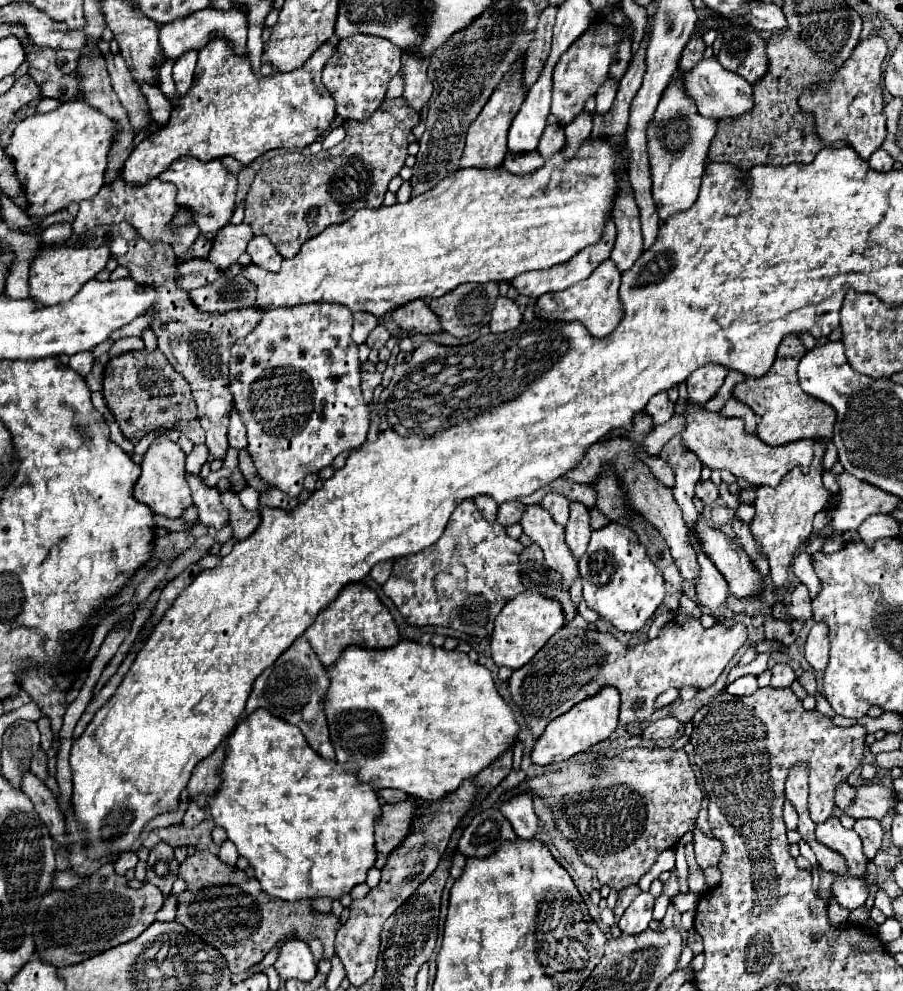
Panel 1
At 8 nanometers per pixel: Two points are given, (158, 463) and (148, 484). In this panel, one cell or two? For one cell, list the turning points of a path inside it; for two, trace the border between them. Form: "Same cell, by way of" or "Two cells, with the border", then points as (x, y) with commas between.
Same cell, by way of (148, 472)

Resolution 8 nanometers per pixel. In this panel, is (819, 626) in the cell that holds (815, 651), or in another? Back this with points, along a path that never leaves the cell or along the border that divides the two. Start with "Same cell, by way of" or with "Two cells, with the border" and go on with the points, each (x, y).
Same cell, by way of (819, 639)

